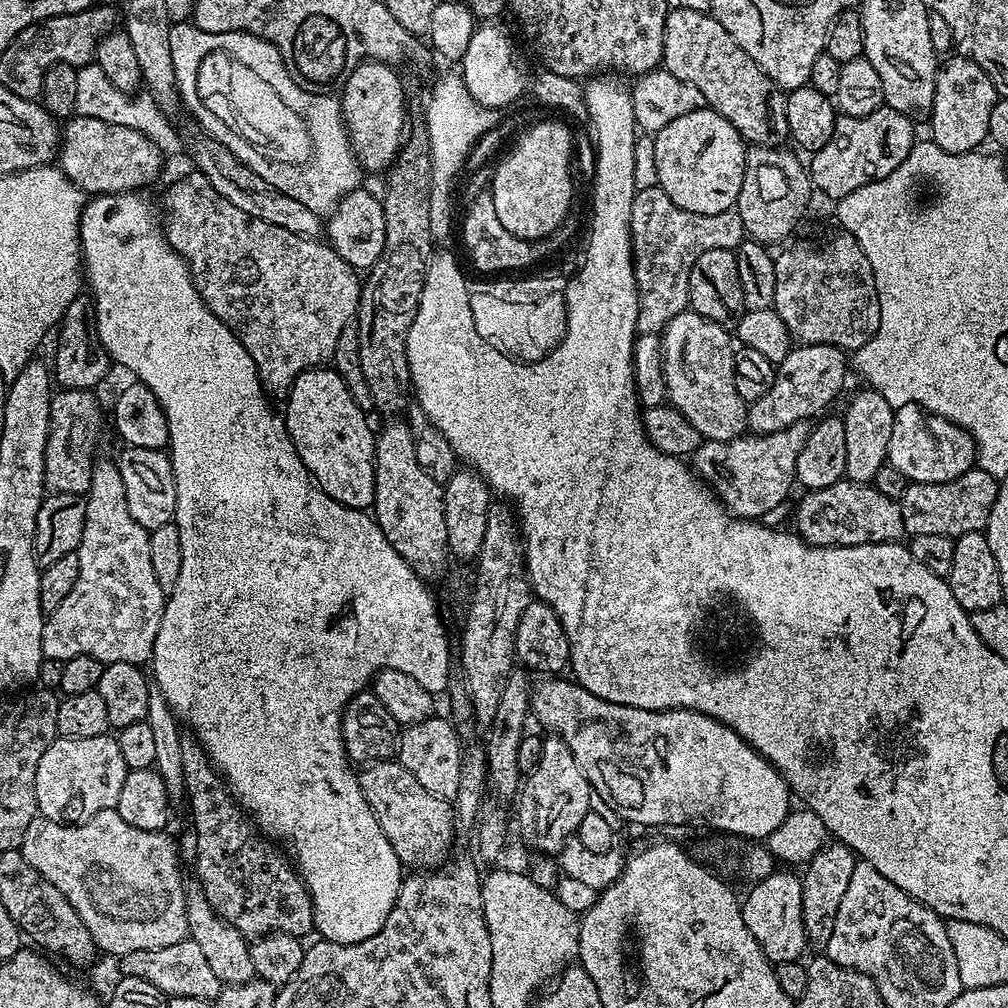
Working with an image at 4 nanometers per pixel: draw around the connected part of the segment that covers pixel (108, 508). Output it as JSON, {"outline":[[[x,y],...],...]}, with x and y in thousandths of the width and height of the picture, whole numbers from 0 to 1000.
{"outline":[[[96,455],[91,461],[91,477],[89,486],[85,490],[85,522],[81,526],[79,542],[74,547],[77,554],[77,577],[73,577],[73,585],[62,593],[62,601],[58,601],[53,607],[47,608],[44,624],[42,625],[42,645],[45,652],[50,655],[68,655],[78,651],[92,651],[97,653],[97,657],[103,660],[113,657],[129,657],[140,661],[146,660],[151,654],[153,645],[153,633],[157,633],[157,621],[161,621],[161,609],[163,608],[163,596],[165,594],[165,585],[157,581],[157,575],[153,573],[153,561],[149,559],[149,528],[148,525],[137,522],[133,514],[129,514],[129,505],[125,502],[125,486],[121,482],[121,470],[116,457]]]}

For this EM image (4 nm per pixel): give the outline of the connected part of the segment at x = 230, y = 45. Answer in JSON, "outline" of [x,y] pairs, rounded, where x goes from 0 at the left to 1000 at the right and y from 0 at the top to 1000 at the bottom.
{"outline":[[[189,22],[172,23],[169,30],[169,49],[172,55],[175,73],[180,80],[194,79],[198,75],[198,66],[205,56],[213,52],[223,52],[227,61],[241,60],[244,64],[250,64],[258,76],[266,79],[274,87],[282,99],[291,107],[297,107],[300,111],[306,110],[306,119],[309,120],[310,131],[313,136],[313,162],[309,162],[307,168],[287,168],[282,175],[290,175],[286,183],[290,183],[290,194],[304,204],[304,208],[312,208],[318,212],[328,211],[333,201],[352,187],[358,186],[359,168],[357,160],[353,157],[353,150],[349,148],[349,142],[345,140],[345,126],[341,123],[341,112],[337,109],[337,100],[332,94],[320,91],[305,91],[292,81],[292,77],[286,73],[280,54],[255,36],[246,36],[242,32],[239,36],[233,36],[231,32],[224,34],[204,34],[204,30],[196,30]]]}

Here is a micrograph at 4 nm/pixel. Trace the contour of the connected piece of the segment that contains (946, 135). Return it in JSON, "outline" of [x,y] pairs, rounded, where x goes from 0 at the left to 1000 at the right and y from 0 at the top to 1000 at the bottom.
{"outline":[[[941,55],[941,60],[932,64],[929,73],[927,101],[923,112],[923,138],[942,153],[954,153],[969,150],[975,144],[972,142],[981,138],[982,109],[986,109],[990,96],[986,81],[982,81],[978,69],[974,69],[974,65],[970,65],[963,55],[946,55]]]}

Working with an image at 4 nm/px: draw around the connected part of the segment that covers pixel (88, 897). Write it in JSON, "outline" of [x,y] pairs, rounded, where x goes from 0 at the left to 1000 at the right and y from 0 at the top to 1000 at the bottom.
{"outline":[[[106,802],[79,817],[56,817],[45,810],[36,809],[26,819],[19,845],[46,875],[58,879],[65,887],[65,895],[77,903],[77,911],[89,923],[89,931],[100,945],[108,944],[112,950],[133,946],[133,942],[157,942],[161,938],[173,938],[187,929],[185,895],[187,885],[183,881],[183,869],[179,866],[179,849],[175,837],[166,824],[150,825],[129,819],[114,802]]]}

